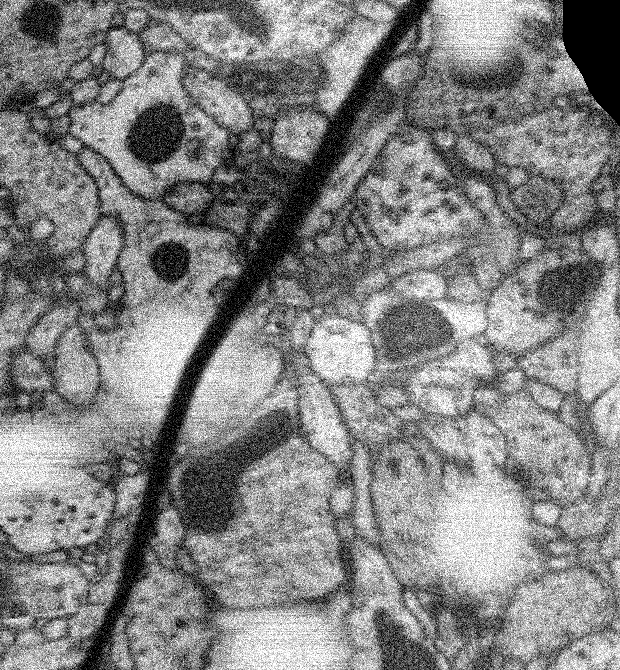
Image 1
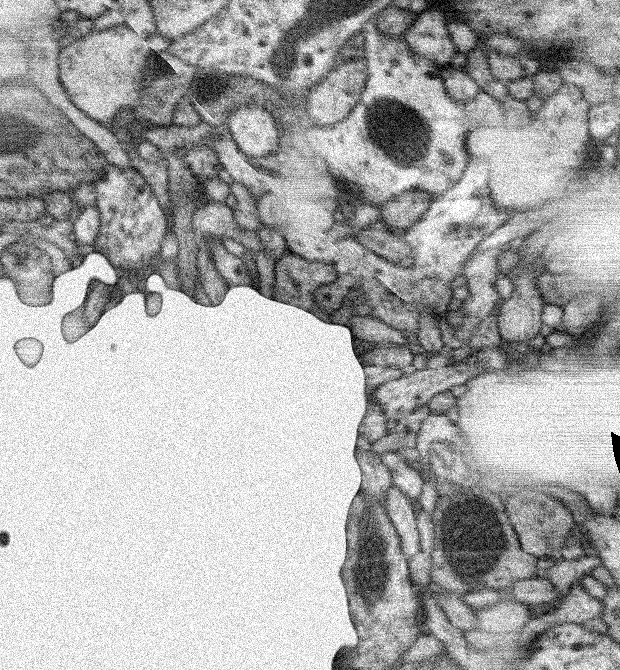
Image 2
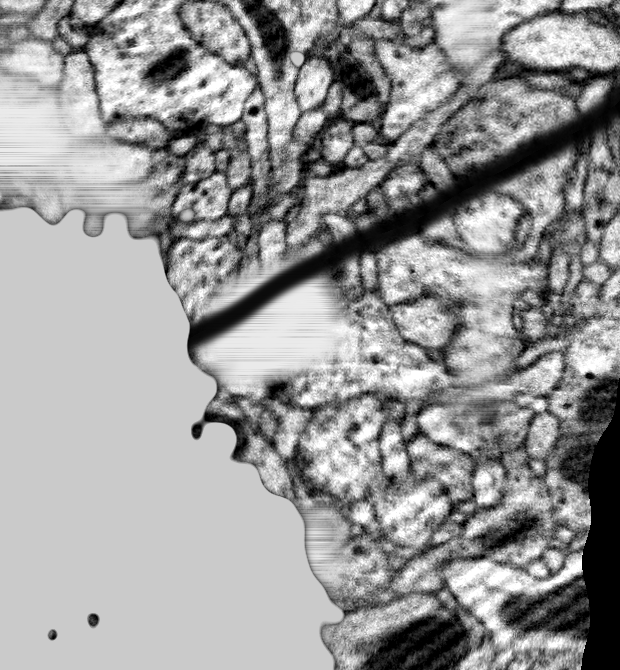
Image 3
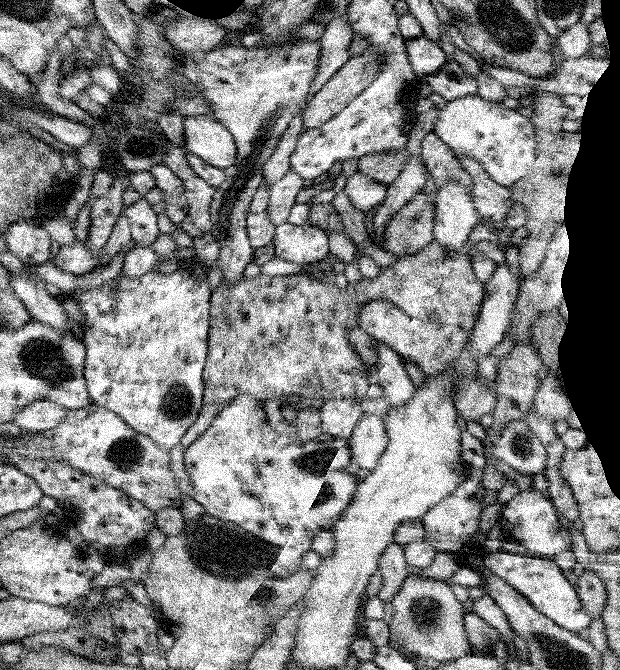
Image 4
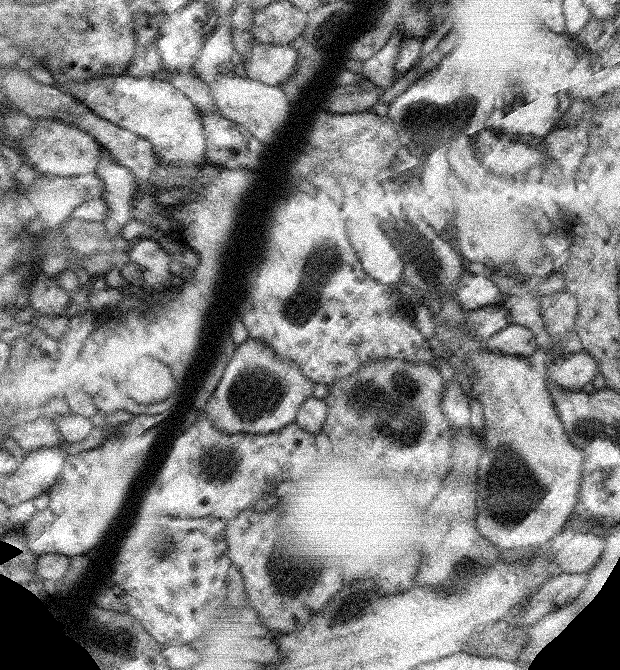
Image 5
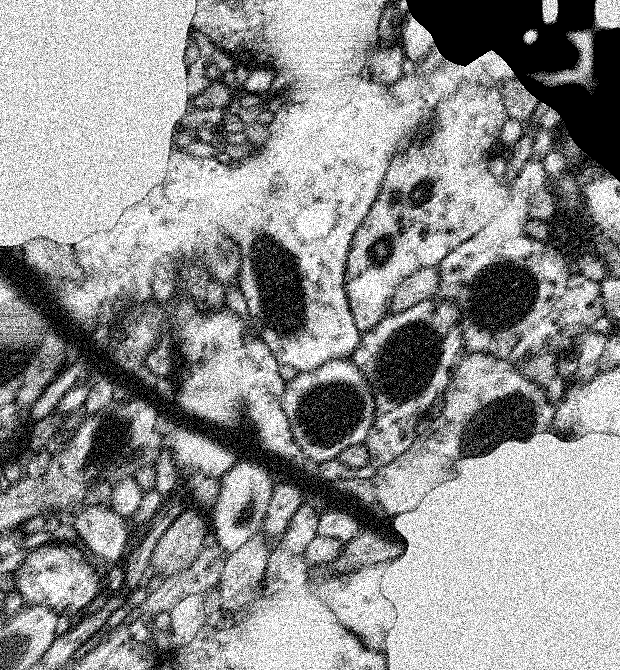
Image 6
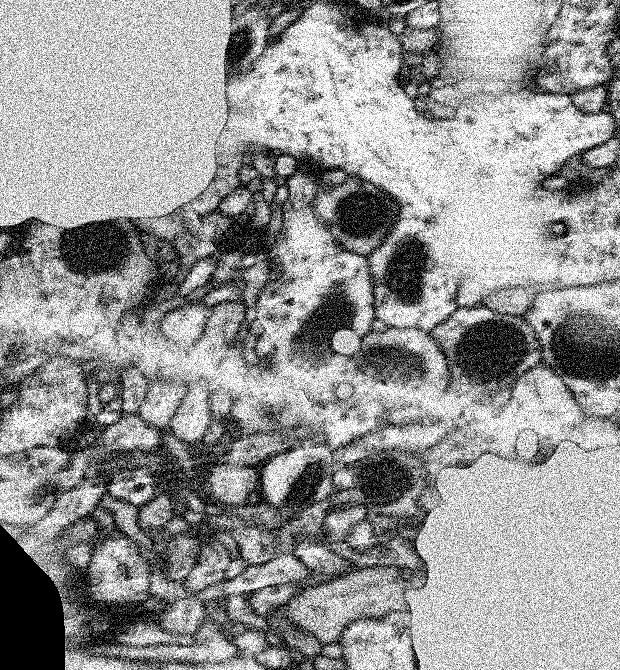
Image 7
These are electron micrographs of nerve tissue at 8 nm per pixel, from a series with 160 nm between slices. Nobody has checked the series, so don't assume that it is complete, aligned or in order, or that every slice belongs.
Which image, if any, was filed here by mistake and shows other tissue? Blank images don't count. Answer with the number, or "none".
none

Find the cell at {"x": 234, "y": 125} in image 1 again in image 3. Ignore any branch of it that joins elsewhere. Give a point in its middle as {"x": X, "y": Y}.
{"x": 212, "y": 22}

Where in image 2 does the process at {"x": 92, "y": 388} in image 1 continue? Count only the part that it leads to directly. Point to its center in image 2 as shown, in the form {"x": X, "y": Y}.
{"x": 518, "y": 315}

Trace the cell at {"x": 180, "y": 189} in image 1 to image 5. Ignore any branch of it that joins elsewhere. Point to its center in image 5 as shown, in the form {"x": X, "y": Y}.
{"x": 279, "y": 24}

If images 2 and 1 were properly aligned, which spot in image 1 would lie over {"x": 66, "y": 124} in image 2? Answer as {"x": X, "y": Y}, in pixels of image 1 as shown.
{"x": 435, "y": 64}

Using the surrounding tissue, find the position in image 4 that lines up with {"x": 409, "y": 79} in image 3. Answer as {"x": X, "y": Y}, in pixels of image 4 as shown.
{"x": 96, "y": 118}

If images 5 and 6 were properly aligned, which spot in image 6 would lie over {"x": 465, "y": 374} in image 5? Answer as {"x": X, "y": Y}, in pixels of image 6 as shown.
{"x": 317, "y": 536}

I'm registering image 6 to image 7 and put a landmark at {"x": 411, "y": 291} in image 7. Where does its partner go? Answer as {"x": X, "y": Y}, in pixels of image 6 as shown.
{"x": 302, "y": 324}

